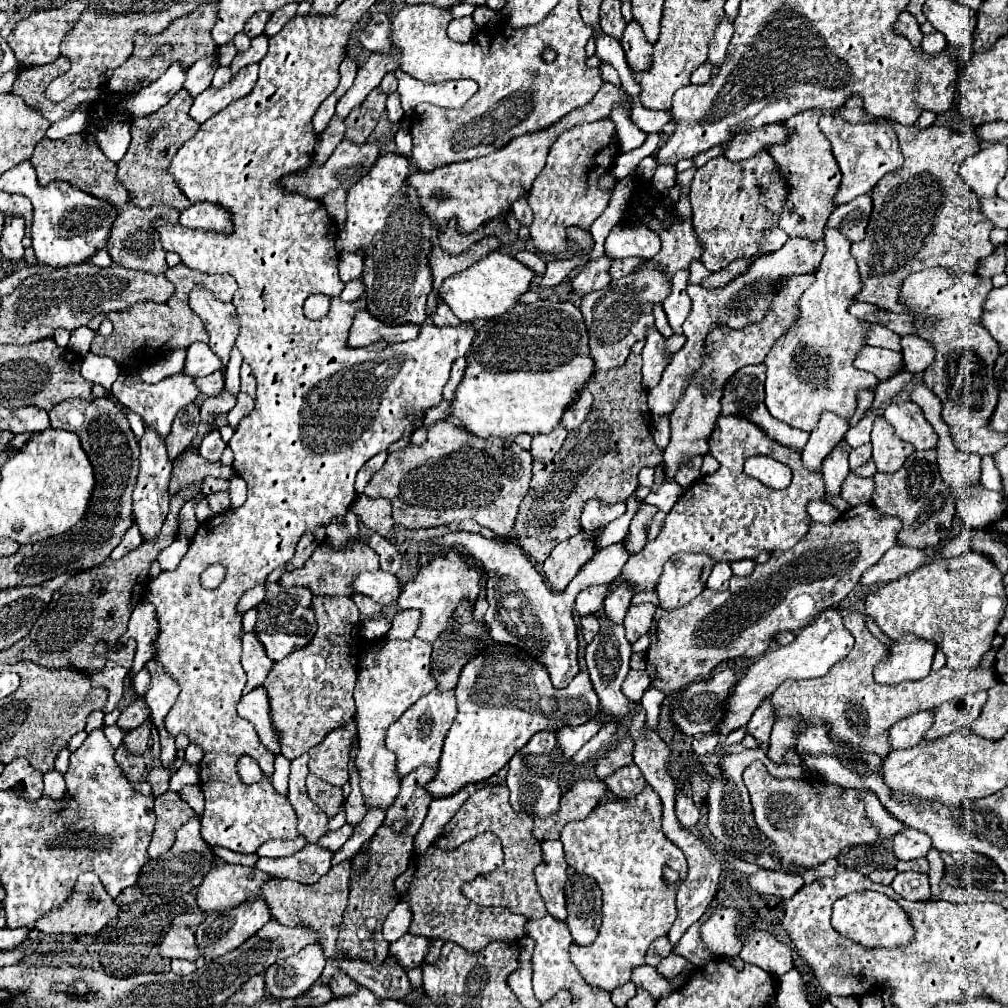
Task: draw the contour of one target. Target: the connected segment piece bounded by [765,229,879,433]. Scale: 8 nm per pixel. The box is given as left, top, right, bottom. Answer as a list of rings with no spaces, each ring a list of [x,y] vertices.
[[[827,229],[825,245],[827,245],[827,251],[821,261],[819,275],[815,275],[817,277],[815,283],[803,293],[803,297],[799,301],[801,319],[795,321],[795,325],[773,345],[773,349],[765,357],[765,365],[767,365],[765,405],[767,405],[769,413],[775,419],[779,419],[791,427],[797,427],[801,431],[807,431],[807,433],[811,433],[815,429],[821,415],[827,411],[831,411],[843,419],[851,419],[857,409],[857,393],[859,391],[875,393],[875,389],[879,385],[879,379],[873,373],[861,371],[853,365],[857,353],[867,345],[865,339],[871,333],[873,323],[861,321],[859,317],[851,315],[847,309],[851,303],[855,303],[855,295],[861,293],[861,277],[859,277],[855,259],[849,253],[851,241],[847,241],[835,229]]]

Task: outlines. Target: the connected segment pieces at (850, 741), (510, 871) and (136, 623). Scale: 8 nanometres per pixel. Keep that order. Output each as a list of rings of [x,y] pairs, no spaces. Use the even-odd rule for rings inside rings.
[[[849,613],[845,615],[845,625],[855,635],[855,649],[847,659],[835,663],[825,677],[809,681],[787,681],[773,695],[771,705],[775,705],[775,725],[771,731],[771,745],[767,757],[783,765],[785,755],[797,749],[797,723],[807,721],[813,727],[827,727],[829,737],[863,753],[875,753],[885,757],[891,751],[889,727],[899,719],[919,711],[937,707],[951,699],[971,695],[981,689],[991,689],[997,683],[997,673],[993,669],[947,669],[931,671],[925,679],[905,681],[903,685],[879,685],[873,679],[873,669],[877,663],[887,659],[887,649],[879,643],[877,637],[865,627],[865,615]]]
[[[487,785],[477,789],[455,813],[455,816],[443,827],[441,835],[435,839],[435,843],[443,849],[459,847],[461,843],[481,835],[481,833],[493,833],[503,843],[505,863],[503,867],[487,874],[480,875],[463,885],[463,895],[475,901],[477,905],[499,905],[507,907],[511,913],[525,915],[527,919],[539,919],[547,915],[545,901],[541,899],[537,885],[535,885],[535,867],[541,863],[541,841],[533,837],[533,819],[523,813],[515,813],[509,805],[509,791],[503,785]]]
[[[143,600],[137,604],[131,619],[129,619],[129,629],[127,629],[125,635],[133,637],[137,641],[137,653],[135,653],[128,674],[128,676],[134,676],[155,653],[153,639],[157,635],[157,617],[155,606],[152,603]]]

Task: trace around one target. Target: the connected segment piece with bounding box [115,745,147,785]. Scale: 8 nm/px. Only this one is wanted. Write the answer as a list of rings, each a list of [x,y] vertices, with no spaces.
[[[123,745],[115,751],[115,761],[117,761],[117,765],[123,769],[123,773],[125,773],[127,781],[131,781],[131,785],[135,785],[135,783],[143,777],[143,773],[147,771],[147,765],[145,765],[143,757],[141,757],[141,755],[139,755],[139,757],[129,755]]]

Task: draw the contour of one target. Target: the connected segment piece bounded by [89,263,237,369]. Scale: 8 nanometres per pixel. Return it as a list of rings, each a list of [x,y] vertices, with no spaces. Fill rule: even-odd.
[[[183,263],[169,267],[167,269],[167,279],[173,281],[175,293],[165,301],[165,303],[139,303],[133,309],[119,311],[119,313],[99,313],[89,321],[91,329],[97,329],[103,319],[111,319],[115,329],[109,337],[97,335],[91,343],[91,353],[95,355],[107,355],[111,357],[119,367],[137,367],[137,357],[139,355],[149,355],[151,357],[163,357],[165,353],[171,353],[175,349],[187,349],[187,345],[195,341],[205,341],[207,343],[207,329],[197,313],[191,311],[189,307],[189,293],[193,287],[201,285],[203,289],[211,289],[215,299],[229,303],[237,291],[237,281],[231,275],[201,275],[191,269],[187,269]],[[179,309],[187,309],[187,313],[179,313]]]

